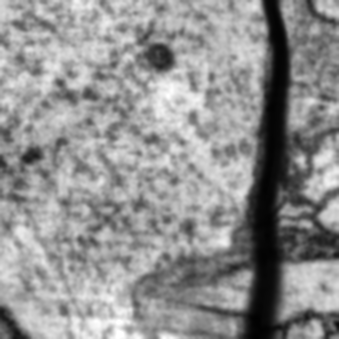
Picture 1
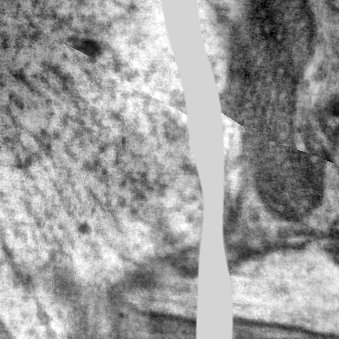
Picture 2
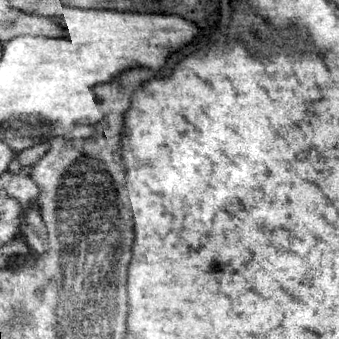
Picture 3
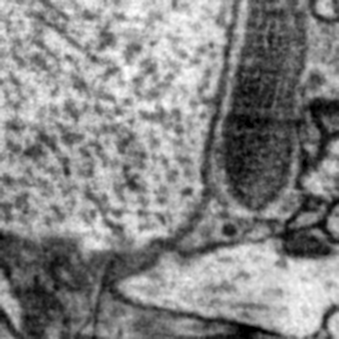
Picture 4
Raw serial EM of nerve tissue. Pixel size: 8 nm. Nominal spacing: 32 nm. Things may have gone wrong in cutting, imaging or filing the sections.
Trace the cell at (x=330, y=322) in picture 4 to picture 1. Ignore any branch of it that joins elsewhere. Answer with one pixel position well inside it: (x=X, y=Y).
(x=302, y=337)

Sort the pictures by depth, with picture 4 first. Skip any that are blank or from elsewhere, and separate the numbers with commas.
4, 3, 2, 1

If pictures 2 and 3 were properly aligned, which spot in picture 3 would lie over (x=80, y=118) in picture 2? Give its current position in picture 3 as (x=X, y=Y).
(x=255, y=202)

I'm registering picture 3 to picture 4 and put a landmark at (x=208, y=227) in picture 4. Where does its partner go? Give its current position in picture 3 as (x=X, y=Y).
(x=120, y=100)

